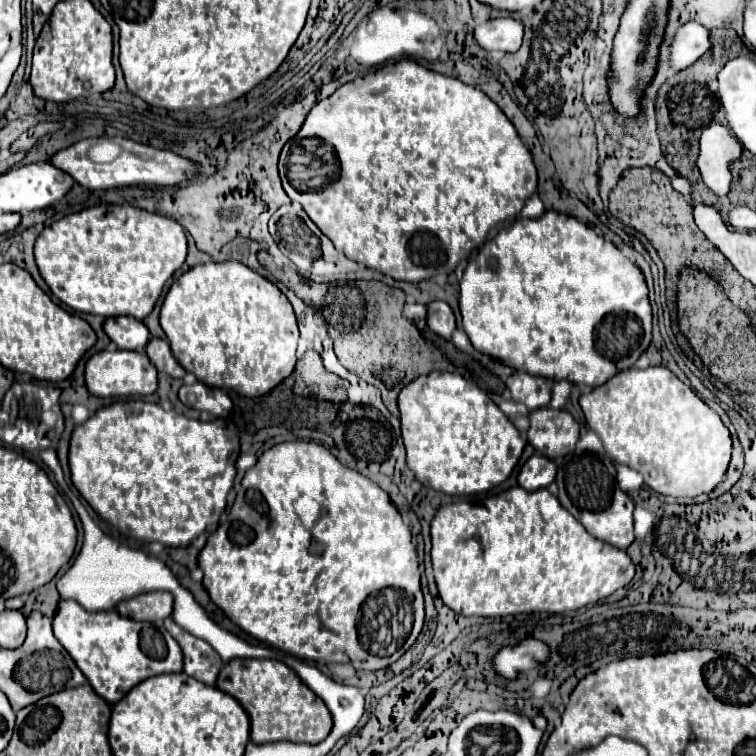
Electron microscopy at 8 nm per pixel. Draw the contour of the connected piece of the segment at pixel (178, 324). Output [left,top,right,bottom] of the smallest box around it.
[161,262,297,398]

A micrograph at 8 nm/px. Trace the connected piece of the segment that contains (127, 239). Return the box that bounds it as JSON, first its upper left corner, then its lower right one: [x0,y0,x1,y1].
[34,206,187,320]

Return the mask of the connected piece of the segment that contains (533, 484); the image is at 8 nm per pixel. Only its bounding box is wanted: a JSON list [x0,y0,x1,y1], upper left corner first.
[517,454,557,492]

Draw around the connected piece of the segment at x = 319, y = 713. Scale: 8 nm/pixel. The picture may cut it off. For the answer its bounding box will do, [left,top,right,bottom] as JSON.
[215,658,333,744]

